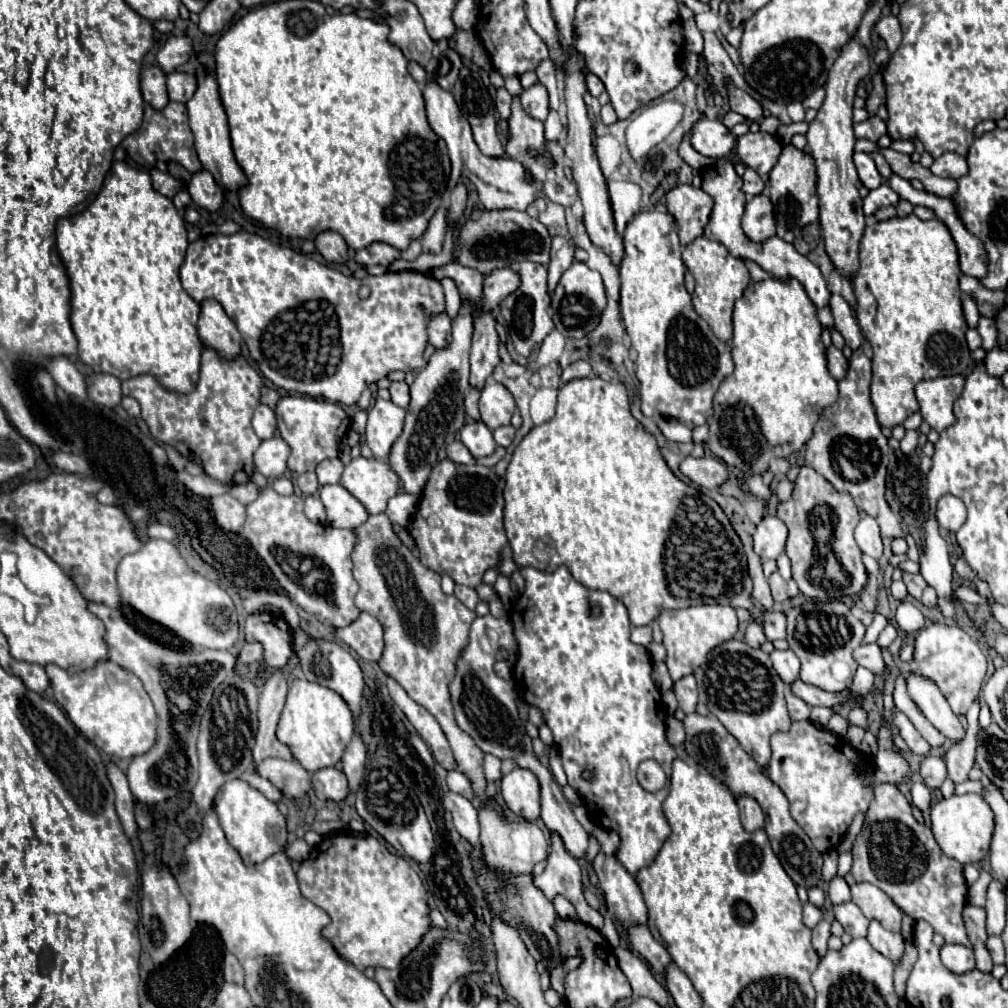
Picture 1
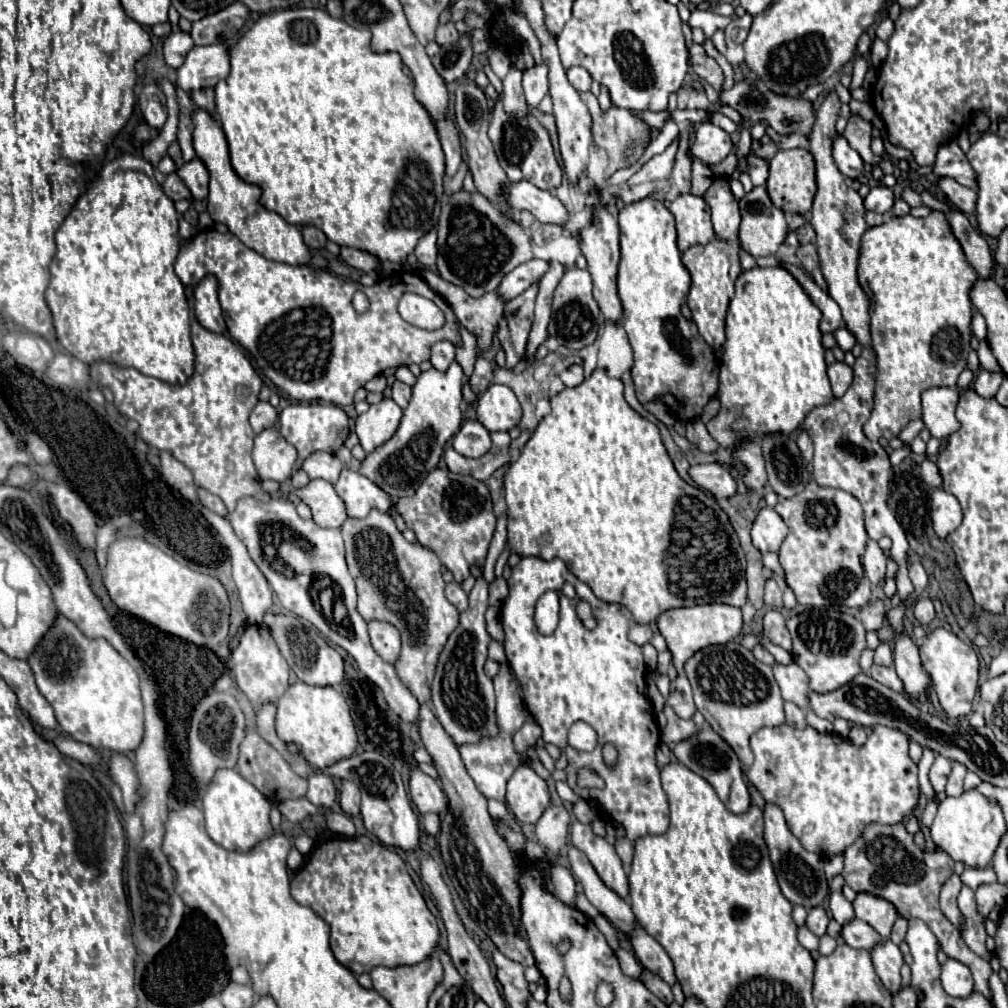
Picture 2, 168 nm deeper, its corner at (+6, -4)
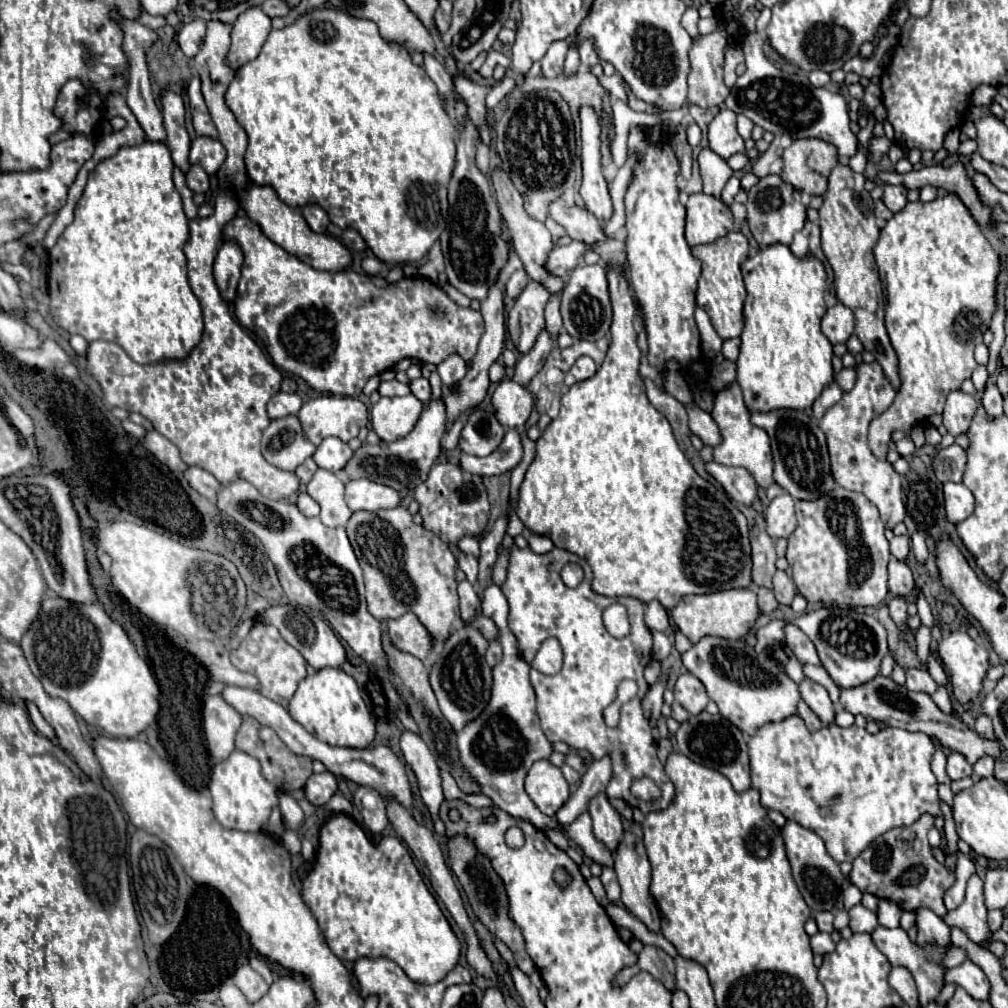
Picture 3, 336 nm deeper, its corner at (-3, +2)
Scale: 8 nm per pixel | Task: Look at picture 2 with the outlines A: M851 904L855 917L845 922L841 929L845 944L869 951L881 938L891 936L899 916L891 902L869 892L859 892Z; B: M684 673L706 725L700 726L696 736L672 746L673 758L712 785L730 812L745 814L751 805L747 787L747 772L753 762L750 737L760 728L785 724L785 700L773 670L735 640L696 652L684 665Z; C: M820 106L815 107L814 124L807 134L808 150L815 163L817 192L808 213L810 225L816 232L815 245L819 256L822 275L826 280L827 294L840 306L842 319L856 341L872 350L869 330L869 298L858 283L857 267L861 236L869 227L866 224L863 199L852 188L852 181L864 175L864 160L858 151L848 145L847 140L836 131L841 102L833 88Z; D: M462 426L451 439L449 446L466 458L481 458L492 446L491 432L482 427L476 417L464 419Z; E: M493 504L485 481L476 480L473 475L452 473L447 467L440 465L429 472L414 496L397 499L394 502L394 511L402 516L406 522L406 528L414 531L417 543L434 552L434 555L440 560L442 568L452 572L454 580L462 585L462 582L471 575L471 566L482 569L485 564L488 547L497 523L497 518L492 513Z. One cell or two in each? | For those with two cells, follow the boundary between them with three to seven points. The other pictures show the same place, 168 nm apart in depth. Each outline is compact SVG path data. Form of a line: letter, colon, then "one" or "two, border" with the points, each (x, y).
A: two, border (854, 917), (863, 919), (882, 937)
B: two, border (705, 725), (713, 729), (735, 753), (740, 762), (743, 779), (747, 783)
C: two, border (839, 135), (832, 142), (833, 160), (837, 168), (852, 180)
D: one
E: one

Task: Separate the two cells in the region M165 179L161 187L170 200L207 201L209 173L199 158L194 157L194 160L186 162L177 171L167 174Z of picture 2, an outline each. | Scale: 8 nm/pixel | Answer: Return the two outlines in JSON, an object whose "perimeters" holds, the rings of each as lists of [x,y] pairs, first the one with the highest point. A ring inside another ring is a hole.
{"perimeters":[[[[194,157],[191,162],[186,162],[177,170],[178,176],[190,189],[191,200],[207,201],[209,196],[209,173],[204,163]]],[[[177,171],[172,172],[172,174],[167,174],[165,179],[166,180],[164,180],[161,187],[162,191],[164,191],[164,194],[166,194],[166,196],[168,196],[170,200],[191,200],[190,189],[188,189],[188,187],[186,187],[186,184],[184,184],[184,181],[180,179],[180,176],[178,176]]]]}

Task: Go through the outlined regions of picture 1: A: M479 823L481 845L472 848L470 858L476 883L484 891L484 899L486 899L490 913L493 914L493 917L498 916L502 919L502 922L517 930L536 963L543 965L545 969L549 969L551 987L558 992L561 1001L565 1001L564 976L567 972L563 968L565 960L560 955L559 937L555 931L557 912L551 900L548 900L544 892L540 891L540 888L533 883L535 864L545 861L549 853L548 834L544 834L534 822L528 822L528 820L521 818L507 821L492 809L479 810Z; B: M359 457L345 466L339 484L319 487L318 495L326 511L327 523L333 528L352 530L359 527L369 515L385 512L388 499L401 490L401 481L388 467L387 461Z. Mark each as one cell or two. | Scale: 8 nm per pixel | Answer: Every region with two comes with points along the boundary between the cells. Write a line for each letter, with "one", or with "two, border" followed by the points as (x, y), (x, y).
A: two, border (481, 845), (483, 860), (494, 869), (512, 873), (532, 873)
B: two, border (339, 482), (361, 503), (369, 514)

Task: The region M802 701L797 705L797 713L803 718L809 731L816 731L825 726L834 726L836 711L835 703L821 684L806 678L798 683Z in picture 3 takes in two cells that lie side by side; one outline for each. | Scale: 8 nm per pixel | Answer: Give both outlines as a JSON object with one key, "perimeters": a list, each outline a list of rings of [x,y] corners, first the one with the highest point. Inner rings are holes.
{"perimeters":[[[[809,678],[798,683],[798,685],[802,694],[802,701],[806,702],[807,706],[817,714],[823,725],[834,726],[836,718],[835,703],[833,703],[826,688]]],[[[800,701],[797,705],[796,714],[799,714],[799,716],[803,718],[809,731],[816,731],[824,726],[817,714],[815,714],[815,712],[813,712],[813,710],[811,710],[804,701]]]]}

